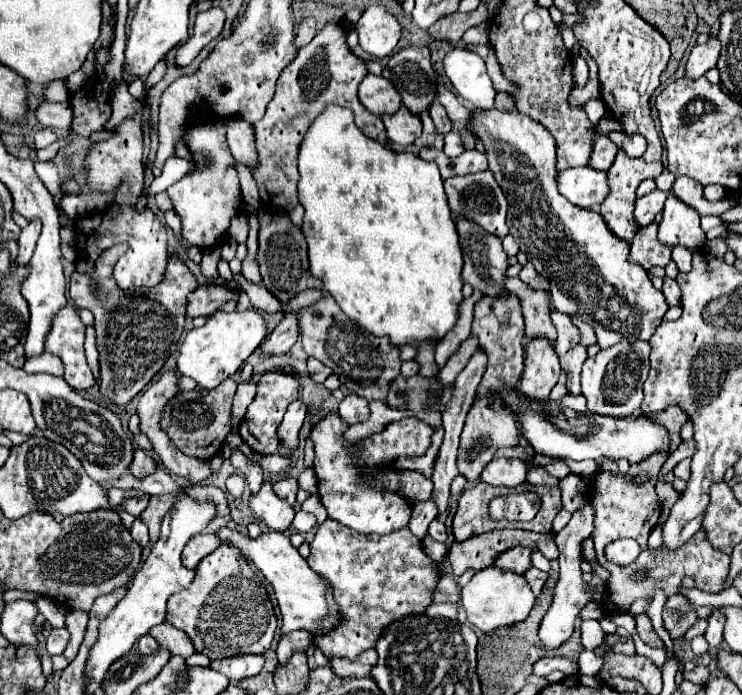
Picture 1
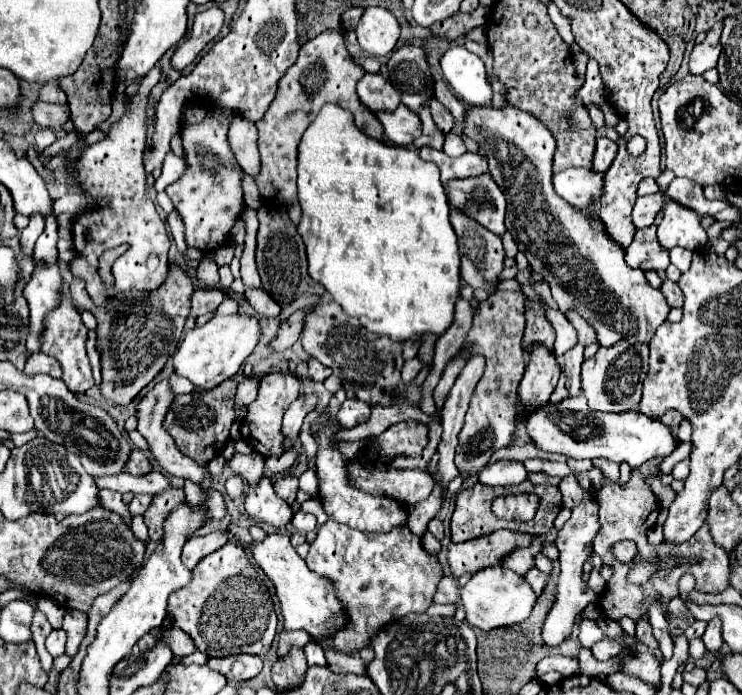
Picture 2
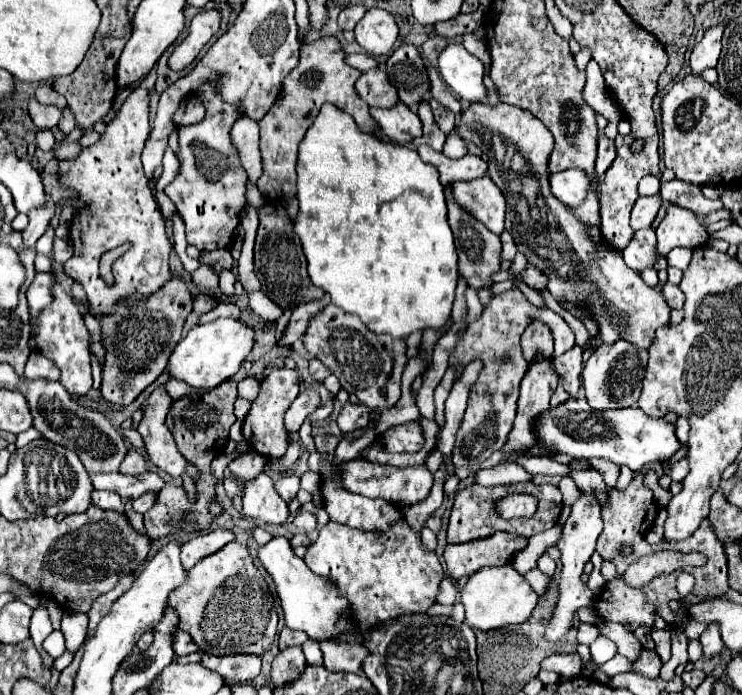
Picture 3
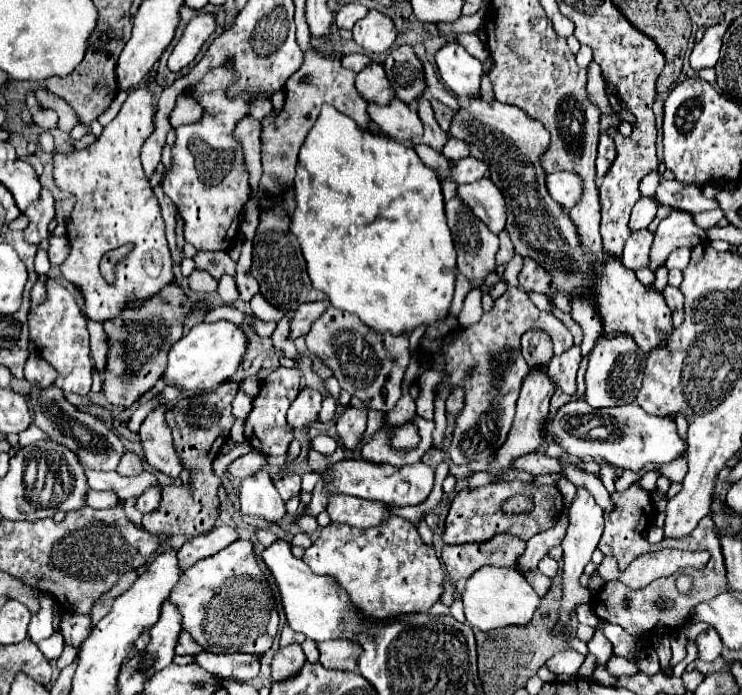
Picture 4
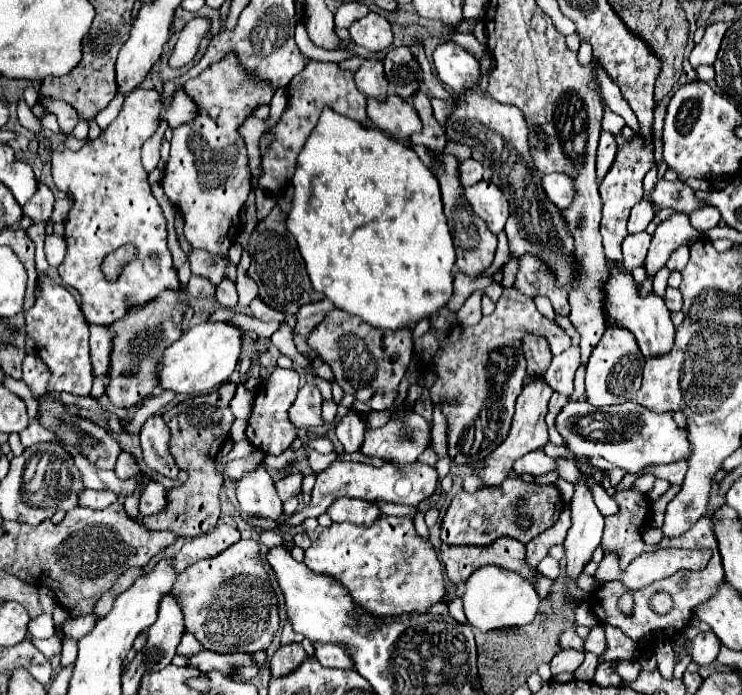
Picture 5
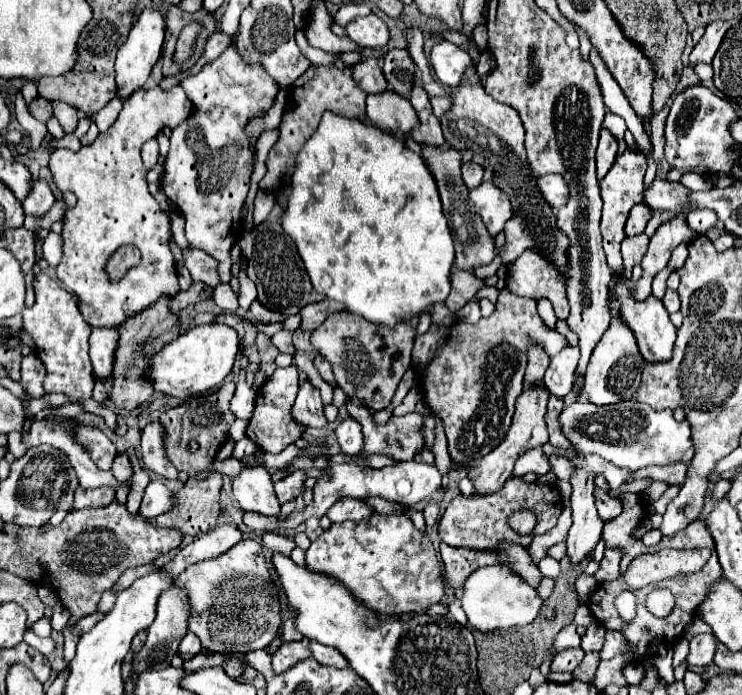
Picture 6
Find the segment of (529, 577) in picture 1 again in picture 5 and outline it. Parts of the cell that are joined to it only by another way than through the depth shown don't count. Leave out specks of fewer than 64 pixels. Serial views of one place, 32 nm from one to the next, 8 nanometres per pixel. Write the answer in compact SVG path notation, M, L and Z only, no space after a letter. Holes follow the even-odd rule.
M536 574L536 578L534 578L534 588L536 588L536 592L538 592L540 598L546 598L546 596L548 596L550 586L552 586L552 580L550 580L550 578L546 578L546 576L542 576L542 574Z

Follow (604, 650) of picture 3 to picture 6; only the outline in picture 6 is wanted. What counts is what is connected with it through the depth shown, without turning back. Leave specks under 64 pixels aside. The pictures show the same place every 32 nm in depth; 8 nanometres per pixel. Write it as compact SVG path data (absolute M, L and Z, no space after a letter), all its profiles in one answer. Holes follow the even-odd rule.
M590 624L586 634L582 636L582 650L584 652L600 652L604 646L604 628L600 624Z

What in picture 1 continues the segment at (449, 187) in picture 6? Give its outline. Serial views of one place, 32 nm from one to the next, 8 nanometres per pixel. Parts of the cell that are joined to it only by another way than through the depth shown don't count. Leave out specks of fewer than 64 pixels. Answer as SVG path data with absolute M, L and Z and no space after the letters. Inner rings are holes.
M454 218L458 234L460 234L460 246L462 246L462 254L464 254L464 282L472 284L474 290L480 290L486 296L502 296L506 294L504 282L506 282L506 270L508 270L508 256L502 250L502 240L498 240L496 236L484 232L478 224L470 222L470 220L460 220Z

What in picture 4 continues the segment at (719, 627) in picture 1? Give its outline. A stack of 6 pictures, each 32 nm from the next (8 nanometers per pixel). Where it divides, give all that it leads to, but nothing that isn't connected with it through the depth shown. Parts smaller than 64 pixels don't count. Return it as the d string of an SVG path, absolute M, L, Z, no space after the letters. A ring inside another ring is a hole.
M708 628L706 632L702 632L698 638L696 638L696 644L698 644L698 658L704 660L704 662L712 662L714 658L720 656L724 644L720 644L720 636L716 636L716 628Z

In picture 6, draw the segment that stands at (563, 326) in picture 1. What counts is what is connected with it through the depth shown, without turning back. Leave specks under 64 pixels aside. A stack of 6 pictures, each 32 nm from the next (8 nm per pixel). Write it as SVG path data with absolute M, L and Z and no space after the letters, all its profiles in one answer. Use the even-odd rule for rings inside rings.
M508 288L500 292L494 314L488 318L480 318L478 324L456 322L450 328L438 328L432 324L426 334L416 338L412 362L422 378L422 388L428 406L432 406L432 410L438 412L444 420L448 436L448 452L454 464L466 464L480 456L486 456L508 434L514 414L514 402L524 388L527 367L526 346L530 344L530 340L540 342L550 356L556 356L562 348L568 346L568 340L556 328L548 328L542 322L536 310L536 300L516 296L514 292L508 292Z

